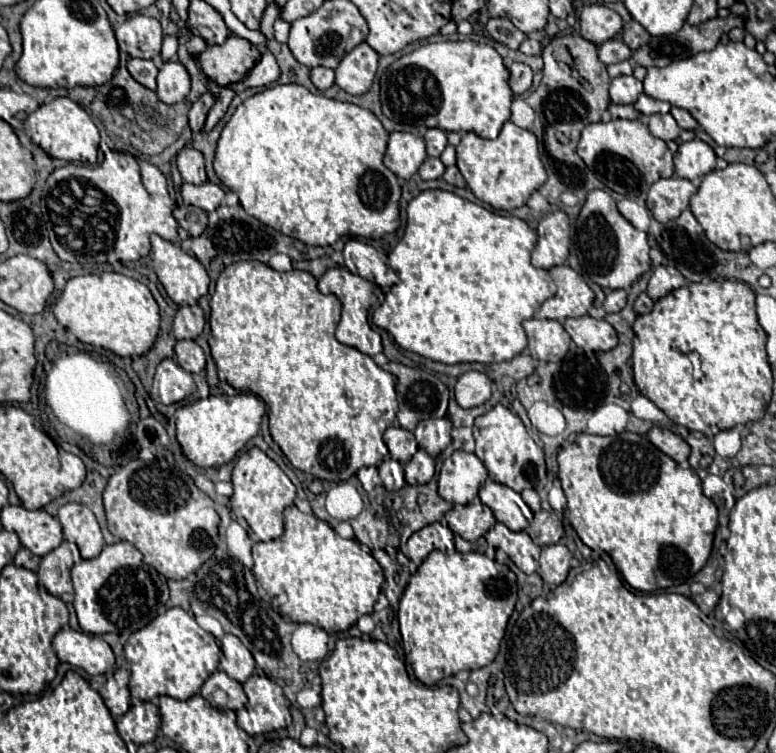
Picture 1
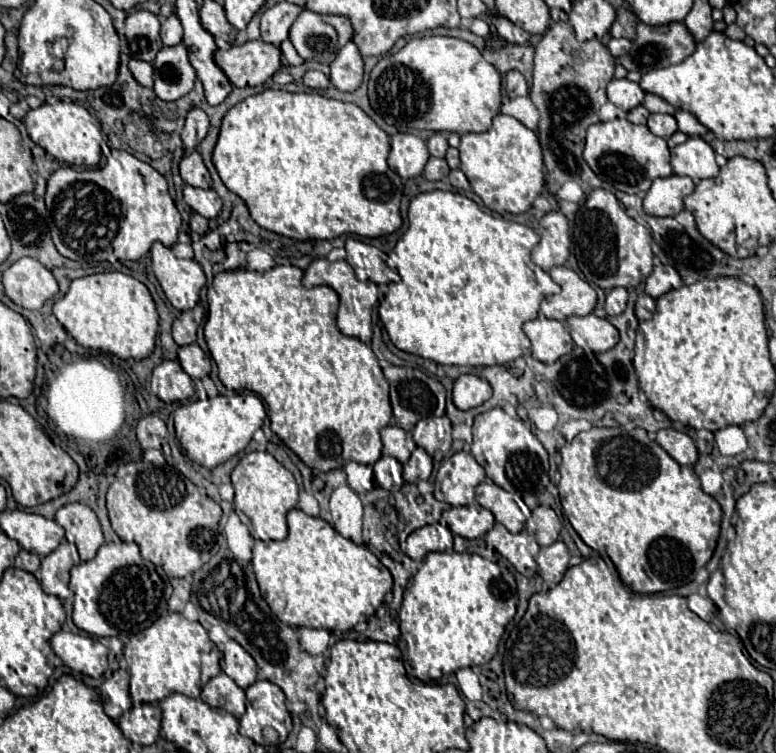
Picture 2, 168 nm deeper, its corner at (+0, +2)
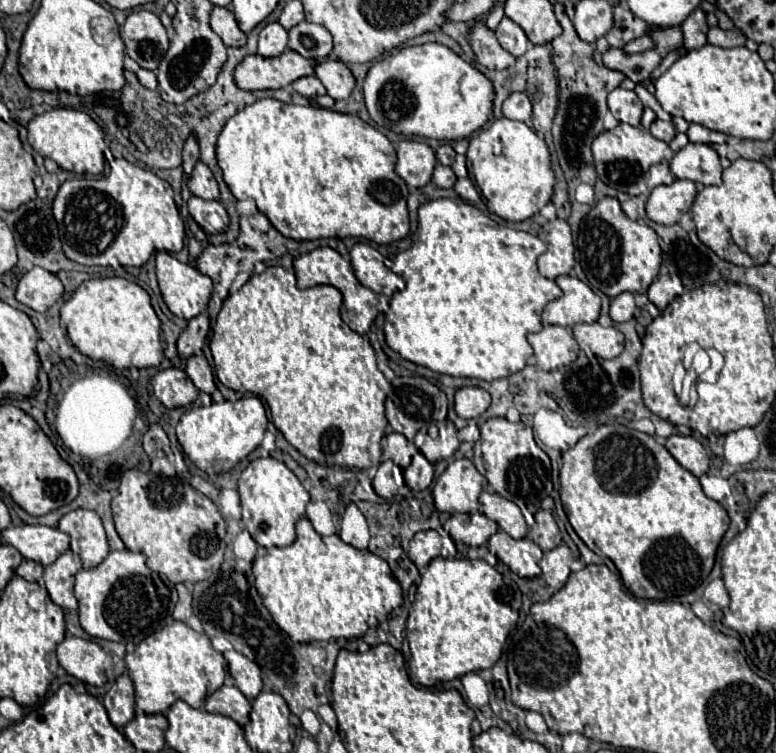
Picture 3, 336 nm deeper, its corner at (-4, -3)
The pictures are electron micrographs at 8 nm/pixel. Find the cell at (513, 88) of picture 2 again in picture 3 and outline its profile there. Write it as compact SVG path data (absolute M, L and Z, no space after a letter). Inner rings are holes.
M512 93L504 105L502 105L502 113L508 119L518 119L518 121L526 121L532 115L532 103L524 93Z

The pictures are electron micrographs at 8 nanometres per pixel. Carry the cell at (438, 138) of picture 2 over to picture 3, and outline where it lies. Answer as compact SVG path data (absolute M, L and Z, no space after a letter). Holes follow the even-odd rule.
M442 145L442 147L438 147L436 157L438 157L438 161L440 161L442 165L452 165L452 161L454 161L454 157L456 157L456 151L454 151L450 145Z

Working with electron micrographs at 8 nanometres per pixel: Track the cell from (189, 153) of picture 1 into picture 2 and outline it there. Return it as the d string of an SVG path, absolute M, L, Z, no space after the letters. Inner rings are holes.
M196 150L188 152L180 160L180 176L190 186L198 186L198 188L210 188L212 186L210 174L202 162L202 156Z

